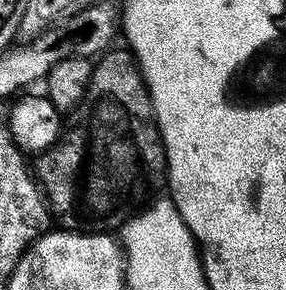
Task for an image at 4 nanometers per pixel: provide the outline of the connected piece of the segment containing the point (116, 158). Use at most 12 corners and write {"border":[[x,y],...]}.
{"border":[[130,49],[94,63],[87,110],[37,158],[68,230],[118,231],[169,186]]}

